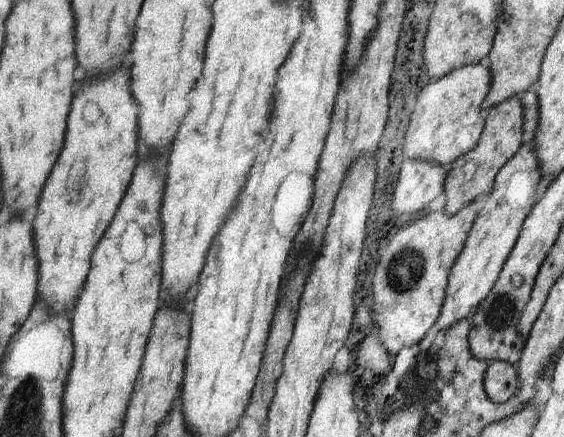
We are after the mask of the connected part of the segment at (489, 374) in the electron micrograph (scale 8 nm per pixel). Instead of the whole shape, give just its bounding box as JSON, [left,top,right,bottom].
[483,362,517,404]

